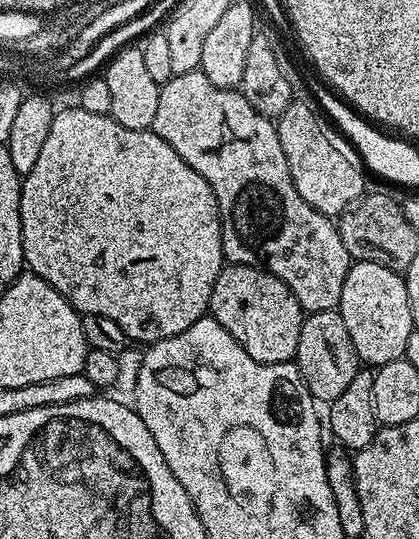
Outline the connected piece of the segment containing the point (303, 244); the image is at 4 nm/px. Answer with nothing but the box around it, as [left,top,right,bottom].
[151,70,353,313]

